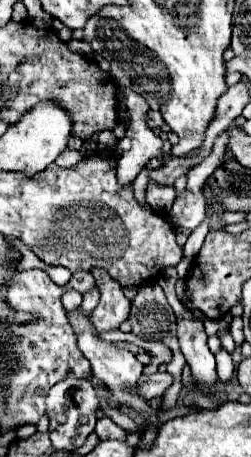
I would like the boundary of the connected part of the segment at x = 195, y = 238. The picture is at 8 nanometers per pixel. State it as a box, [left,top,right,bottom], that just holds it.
[184,218,210,258]

